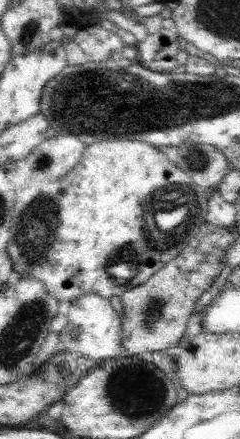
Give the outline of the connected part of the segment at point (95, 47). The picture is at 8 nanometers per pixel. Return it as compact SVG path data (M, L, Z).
M83 26L73 37L84 52L86 61L103 62L110 59L112 52L120 52L125 43L117 33L99 27Z

